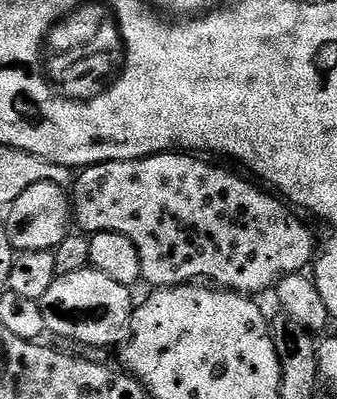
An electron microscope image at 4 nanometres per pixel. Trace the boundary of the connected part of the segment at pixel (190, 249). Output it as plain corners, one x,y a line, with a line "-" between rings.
169,152
155,154
149,158
139,158
138,160
99,162
96,166
83,167
75,175
74,181
70,186
72,217
75,225
88,236
101,234
102,232
118,232
122,236
126,236
126,240
130,240
130,244
134,244
134,248
138,248
138,260
142,260
141,279
145,283
148,281
149,287
152,288
204,283
245,296
260,296
256,294
262,293
263,290
271,291
286,276
307,271
313,265
318,253
318,238
312,235
311,228
303,222
305,219
287,201
281,200
275,193
261,188
255,181
249,180
247,177
244,177
245,179
239,178
238,175
231,174
230,171
223,170
220,166
211,166
210,163
203,162
203,160
208,161
203,157
193,156
188,152

